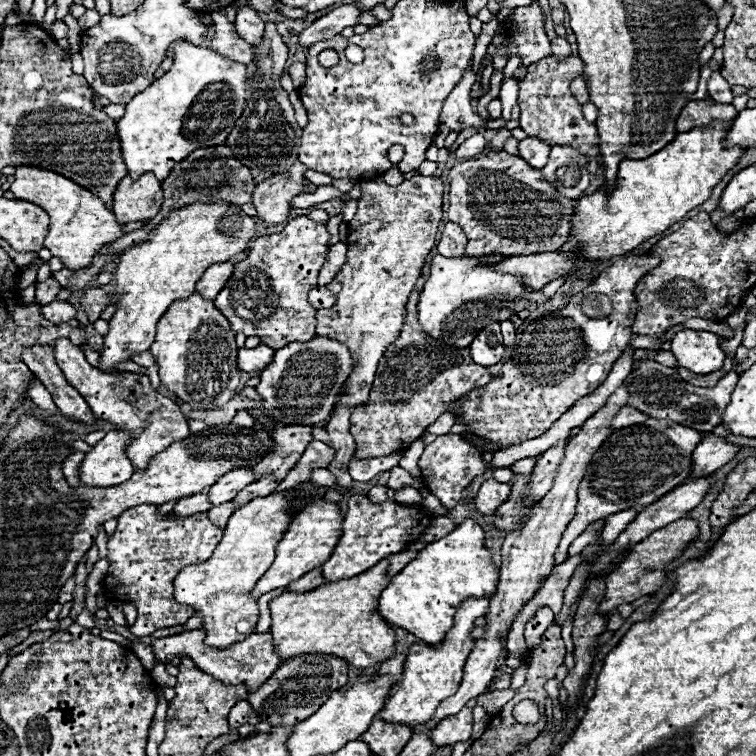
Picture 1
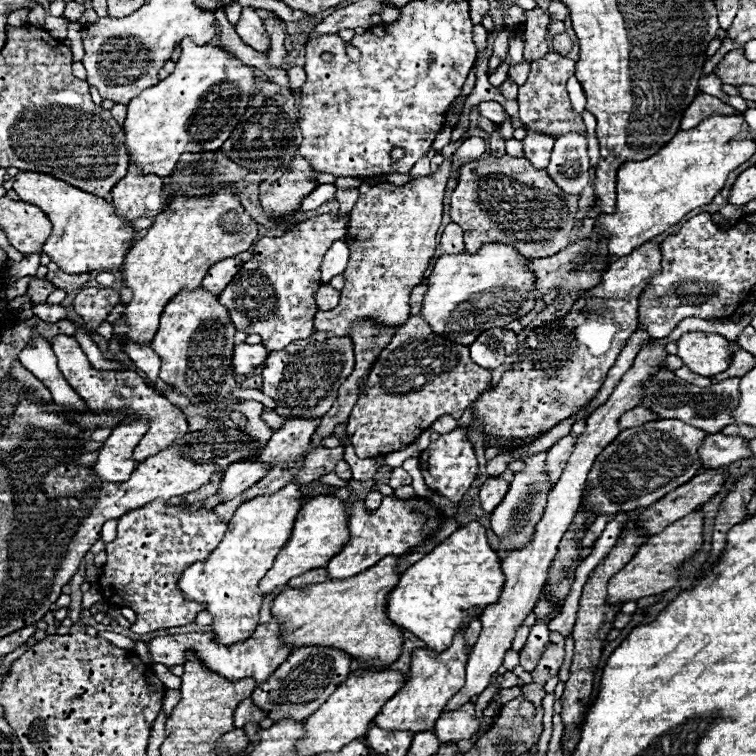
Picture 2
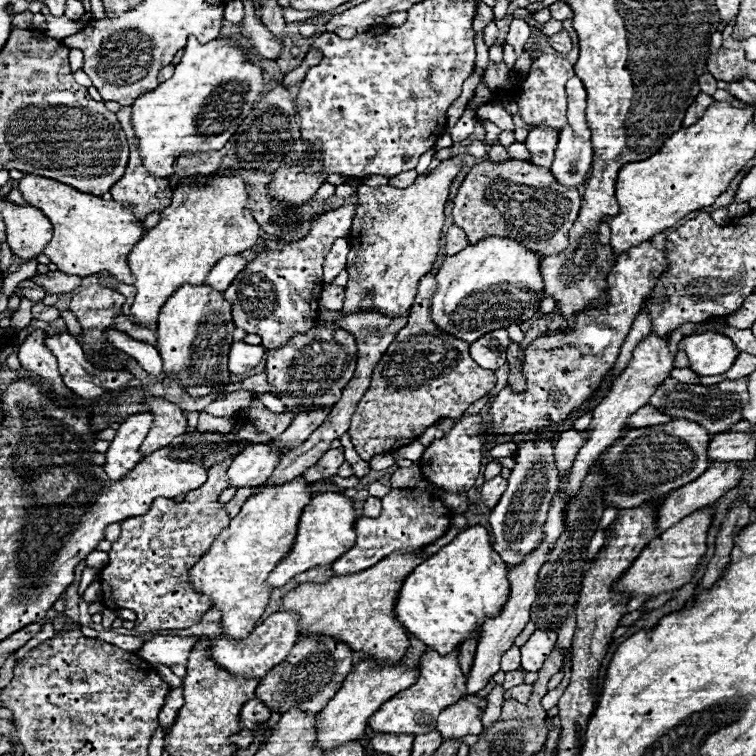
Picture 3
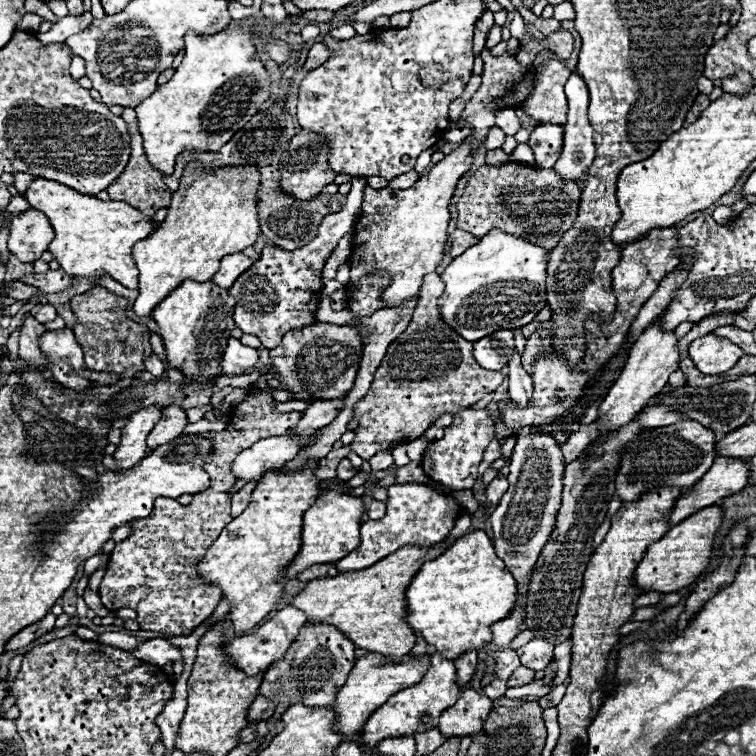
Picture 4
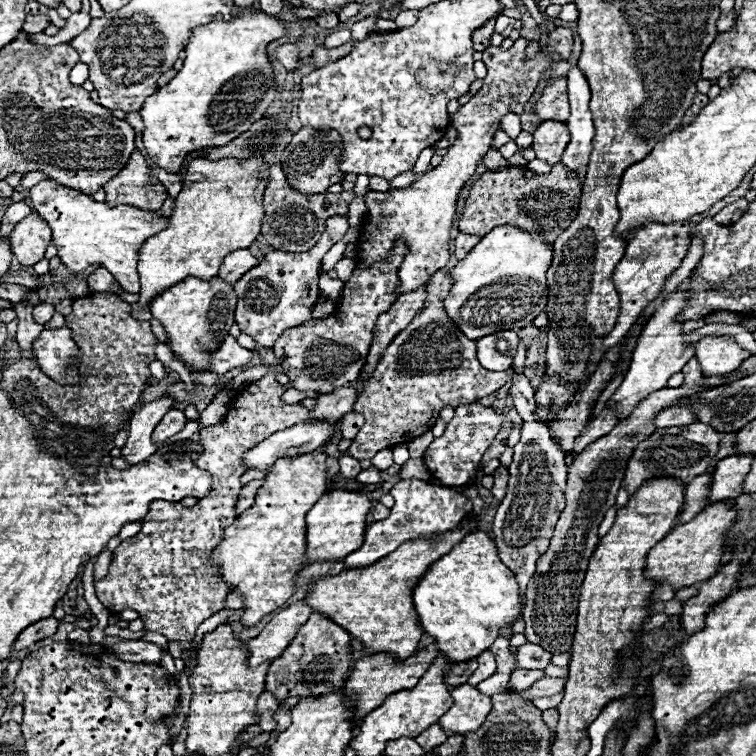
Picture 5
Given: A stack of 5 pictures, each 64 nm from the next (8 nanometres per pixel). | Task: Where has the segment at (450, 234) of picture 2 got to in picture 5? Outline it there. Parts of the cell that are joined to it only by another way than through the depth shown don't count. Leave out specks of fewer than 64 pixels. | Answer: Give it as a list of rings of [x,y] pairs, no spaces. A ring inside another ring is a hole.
[[[458,234],[454,238],[454,254],[458,260],[462,260],[462,256],[466,256],[466,252],[470,252],[470,248],[474,248],[474,244],[478,244],[480,236],[474,236],[474,234]]]

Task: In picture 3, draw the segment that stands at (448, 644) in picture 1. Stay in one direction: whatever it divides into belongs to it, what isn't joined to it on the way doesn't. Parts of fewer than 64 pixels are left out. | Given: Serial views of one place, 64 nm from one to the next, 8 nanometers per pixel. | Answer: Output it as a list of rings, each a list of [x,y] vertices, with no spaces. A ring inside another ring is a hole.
[[[458,648],[448,656],[438,656],[438,652],[428,650],[420,660],[420,678],[414,686],[398,692],[394,698],[384,702],[374,718],[368,720],[372,732],[386,734],[422,734],[436,730],[436,718],[442,710],[452,706],[466,692],[466,678],[458,666]]]

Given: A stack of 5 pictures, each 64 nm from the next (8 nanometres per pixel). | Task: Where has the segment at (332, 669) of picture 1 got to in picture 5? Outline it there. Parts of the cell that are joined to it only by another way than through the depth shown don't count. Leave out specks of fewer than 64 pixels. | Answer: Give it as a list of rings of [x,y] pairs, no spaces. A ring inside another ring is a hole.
[[[312,612],[308,622],[302,624],[296,638],[290,642],[286,652],[278,656],[270,664],[266,676],[266,690],[272,692],[278,700],[286,700],[290,696],[322,696],[330,694],[346,680],[346,672],[350,668],[350,634],[334,624],[330,618],[320,616],[320,612]]]

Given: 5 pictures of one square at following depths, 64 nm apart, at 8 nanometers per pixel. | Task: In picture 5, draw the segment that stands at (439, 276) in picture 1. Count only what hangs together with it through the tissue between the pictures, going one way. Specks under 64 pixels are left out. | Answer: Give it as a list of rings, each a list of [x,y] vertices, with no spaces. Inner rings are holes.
[[[508,224],[490,230],[472,252],[450,270],[456,282],[444,300],[446,312],[470,340],[478,340],[490,332],[530,326],[546,308],[546,270],[552,258],[552,244],[546,244],[536,232],[522,232],[522,228]]]

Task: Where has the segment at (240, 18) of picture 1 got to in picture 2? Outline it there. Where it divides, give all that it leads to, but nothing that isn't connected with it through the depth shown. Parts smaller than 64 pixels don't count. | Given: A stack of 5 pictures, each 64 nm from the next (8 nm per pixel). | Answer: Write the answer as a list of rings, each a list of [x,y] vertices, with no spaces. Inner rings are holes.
[[[252,6],[242,8],[242,16],[236,24],[236,32],[254,50],[258,50],[258,52],[270,50],[270,36],[262,24],[262,18],[256,14],[256,8],[252,8]]]

